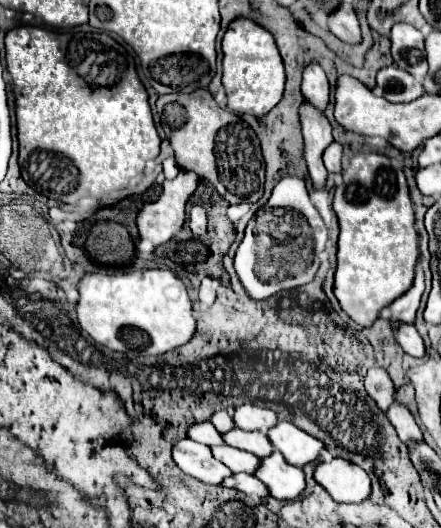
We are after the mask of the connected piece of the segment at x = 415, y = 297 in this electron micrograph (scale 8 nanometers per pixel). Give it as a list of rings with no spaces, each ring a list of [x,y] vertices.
[[[418,269],[412,289],[406,291],[402,297],[398,297],[390,305],[390,325],[392,325],[392,329],[398,327],[400,323],[414,323],[422,291],[424,291],[424,273],[422,273],[422,269]]]

